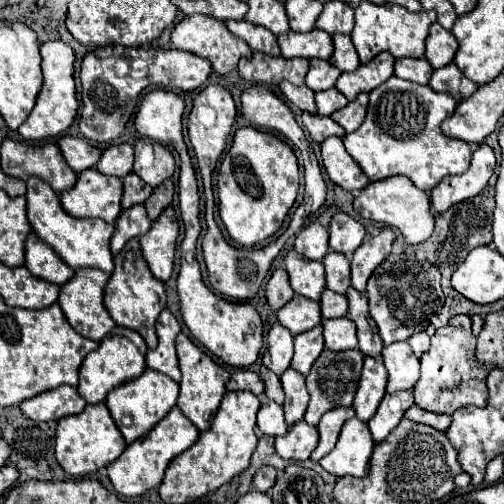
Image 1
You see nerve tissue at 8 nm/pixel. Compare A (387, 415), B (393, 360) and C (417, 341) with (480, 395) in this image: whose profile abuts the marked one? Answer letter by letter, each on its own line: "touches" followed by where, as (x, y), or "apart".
A: touches (413, 396)
B: touches (419, 373)
C: touches (428, 348)

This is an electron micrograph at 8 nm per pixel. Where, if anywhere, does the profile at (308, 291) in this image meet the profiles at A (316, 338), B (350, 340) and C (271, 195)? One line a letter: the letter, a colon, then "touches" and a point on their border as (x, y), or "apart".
A: apart
B: apart
C: apart

